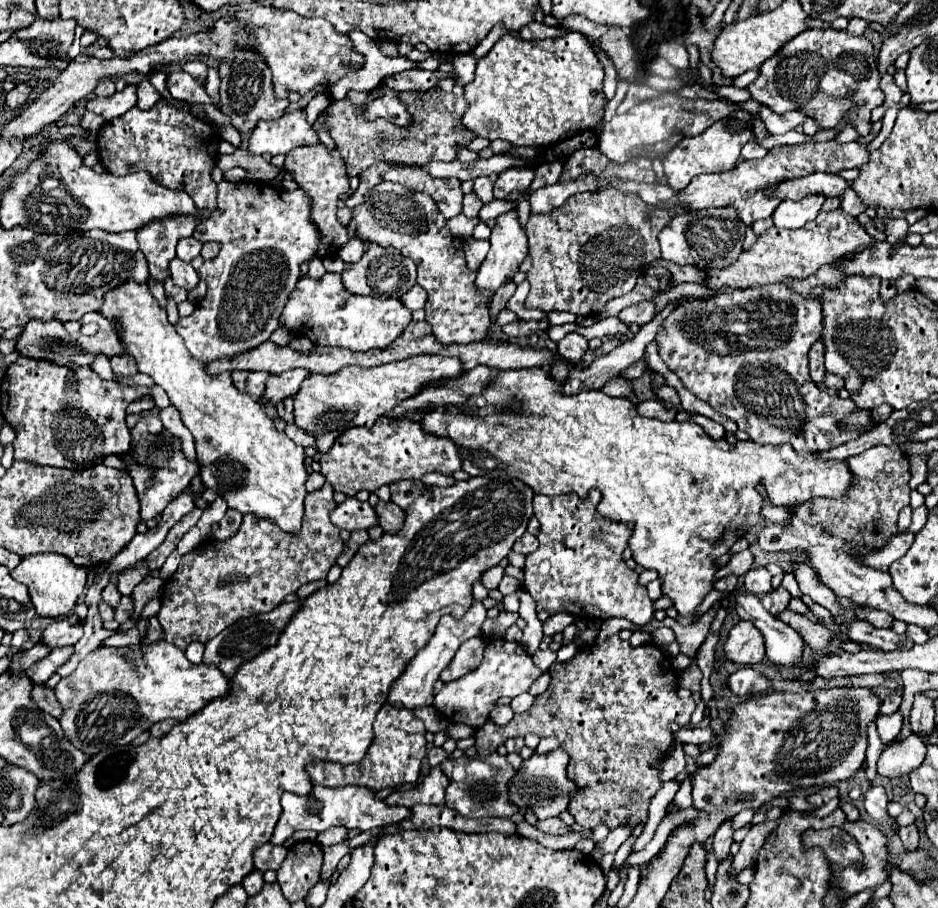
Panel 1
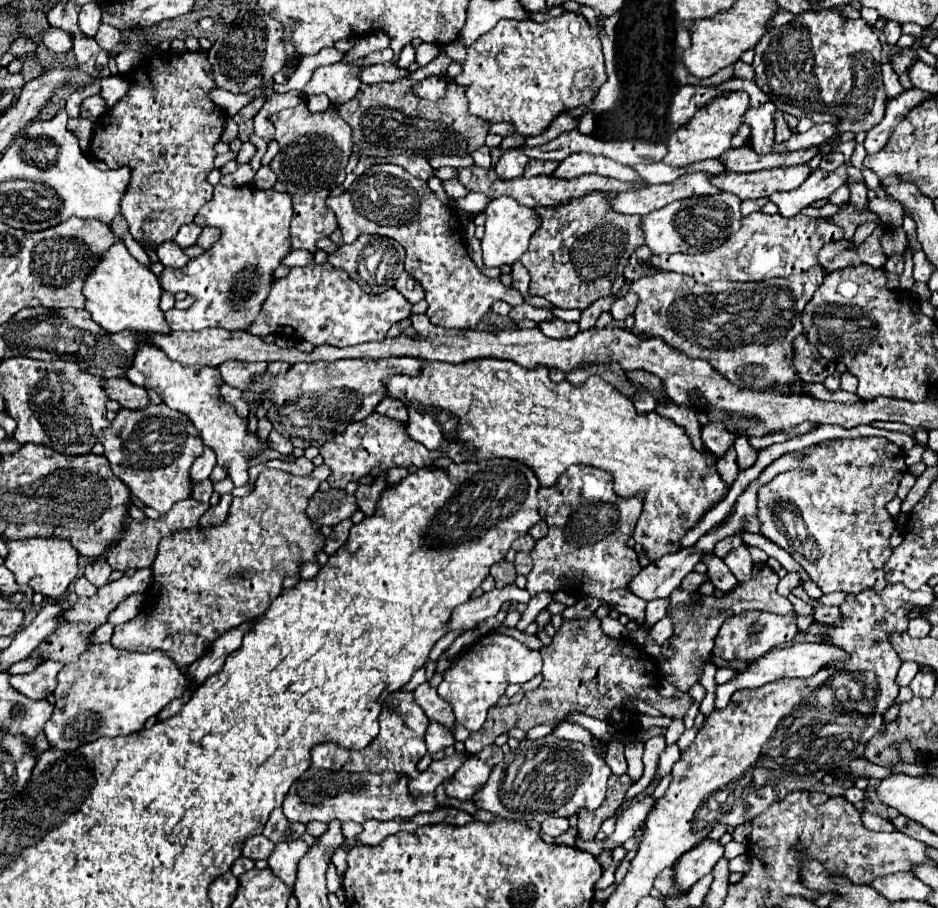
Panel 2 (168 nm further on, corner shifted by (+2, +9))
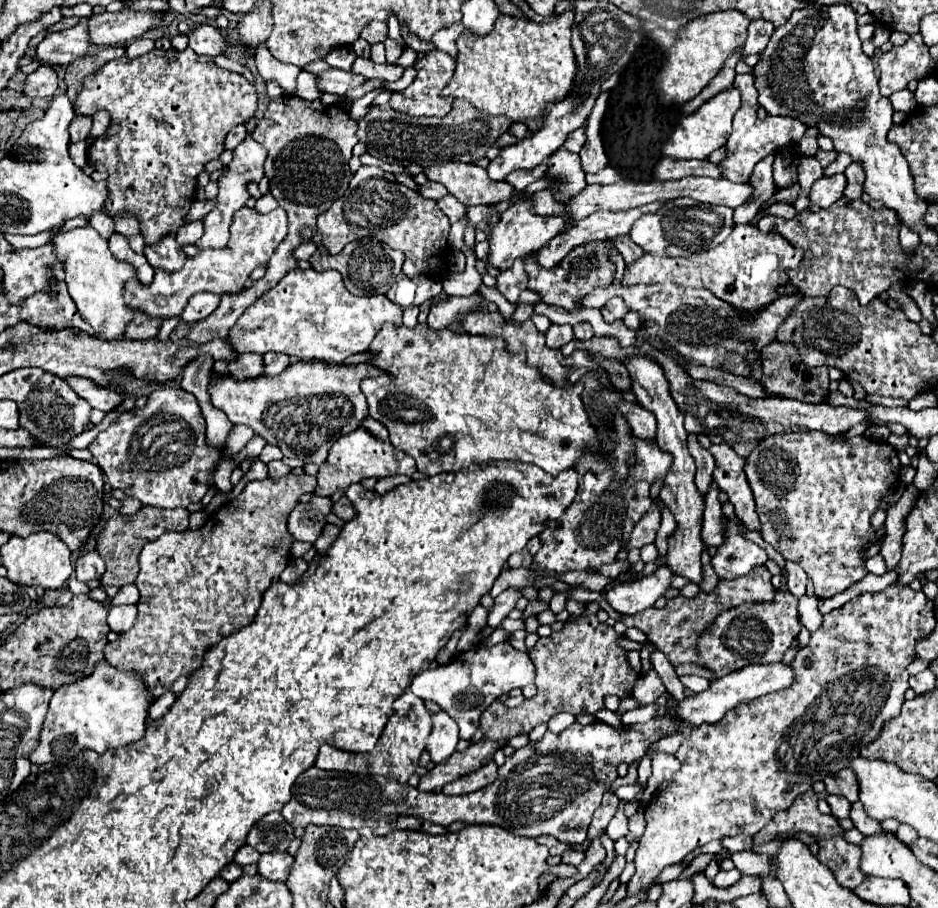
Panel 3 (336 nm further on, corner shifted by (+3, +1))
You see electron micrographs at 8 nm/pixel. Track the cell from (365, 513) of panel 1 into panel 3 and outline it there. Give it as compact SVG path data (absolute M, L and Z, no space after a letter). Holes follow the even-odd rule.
M314 496L306 504L298 504L290 514L290 532L302 542L316 542L326 524L326 516L332 512L332 500Z

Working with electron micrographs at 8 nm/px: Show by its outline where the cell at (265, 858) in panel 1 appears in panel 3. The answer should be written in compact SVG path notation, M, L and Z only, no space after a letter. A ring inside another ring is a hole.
M242 846L242 848L236 852L236 856L234 856L234 860L236 860L240 866L254 864L258 858L260 858L260 854L258 854L254 848L250 848L250 846Z

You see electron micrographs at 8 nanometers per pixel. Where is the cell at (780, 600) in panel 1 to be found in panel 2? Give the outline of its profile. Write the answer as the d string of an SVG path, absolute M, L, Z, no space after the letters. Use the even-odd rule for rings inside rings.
M789 572L789 574L785 574L785 576L781 578L777 592L779 592L781 596L789 596L791 590L797 588L799 584L801 584L801 574L799 574L799 572Z

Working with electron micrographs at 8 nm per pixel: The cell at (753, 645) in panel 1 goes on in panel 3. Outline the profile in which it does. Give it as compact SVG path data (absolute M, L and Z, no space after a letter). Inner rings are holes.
M776 590L776 598L770 604L742 604L738 608L722 612L698 640L698 654L702 666L710 668L718 678L722 678L750 664L780 662L786 650L792 648L802 628L796 606L798 598L794 598L790 592Z

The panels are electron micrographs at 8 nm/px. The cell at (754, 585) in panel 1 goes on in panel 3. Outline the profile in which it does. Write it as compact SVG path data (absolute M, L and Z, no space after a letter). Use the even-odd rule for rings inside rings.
M728 522L726 542L718 548L718 554L712 558L712 568L720 580L734 580L748 574L754 566L760 566L768 560L766 552L754 542L742 538L736 524Z

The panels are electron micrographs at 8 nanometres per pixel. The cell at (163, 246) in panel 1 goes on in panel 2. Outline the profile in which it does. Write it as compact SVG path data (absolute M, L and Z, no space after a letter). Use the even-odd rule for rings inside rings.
M173 50L153 52L141 62L143 64L135 66L129 74L129 92L113 106L111 114L105 114L95 122L91 150L109 168L131 168L131 182L121 200L121 214L135 240L145 248L157 248L161 242L173 240L177 230L183 224L193 222L199 208L213 198L213 186L207 184L207 174L213 170L213 146L223 134L227 114L213 104L209 96L217 84L213 80L213 66L203 50L185 54L175 54Z

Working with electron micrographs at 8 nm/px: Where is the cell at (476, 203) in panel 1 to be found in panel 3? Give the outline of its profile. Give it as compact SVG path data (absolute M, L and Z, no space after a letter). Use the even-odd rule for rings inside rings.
M426 182L424 186L420 186L420 194L422 194L424 198L434 198L434 200L438 200L438 198L444 198L444 196L448 194L448 190L446 190L446 186L442 186L442 184L438 184L438 182Z

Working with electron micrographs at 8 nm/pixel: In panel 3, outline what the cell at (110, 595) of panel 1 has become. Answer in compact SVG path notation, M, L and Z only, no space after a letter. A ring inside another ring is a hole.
M96 552L84 554L76 560L76 578L80 582L90 582L90 580L100 580L102 574L106 572L106 566L102 562L102 558Z

